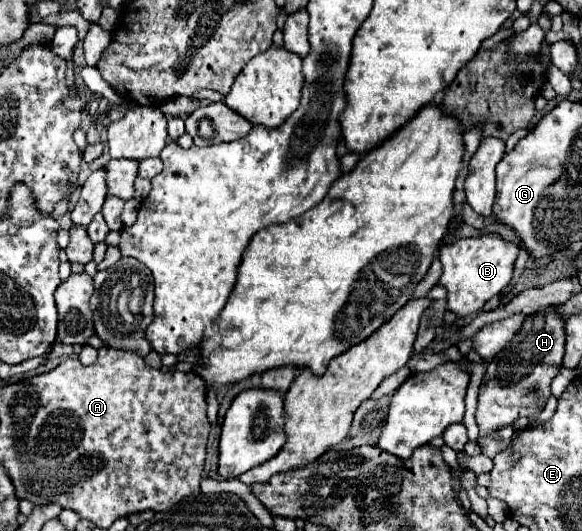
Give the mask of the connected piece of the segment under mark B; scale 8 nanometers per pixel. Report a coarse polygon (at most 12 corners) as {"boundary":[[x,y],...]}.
{"boundary":[[495,234],[439,248],[447,310],[479,312],[511,282],[519,246]]}

